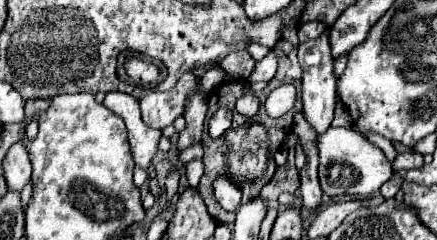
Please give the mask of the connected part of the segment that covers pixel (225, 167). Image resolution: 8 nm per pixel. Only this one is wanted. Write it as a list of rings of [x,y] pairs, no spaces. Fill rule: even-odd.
[[[262,108],[260,116],[254,118],[254,122],[246,124],[246,126],[240,126],[240,128],[232,128],[230,132],[226,132],[224,136],[224,144],[220,140],[210,140],[208,132],[202,134],[202,146],[204,146],[204,164],[206,164],[206,170],[204,170],[204,176],[198,184],[198,192],[200,196],[204,198],[204,204],[210,212],[210,216],[222,224],[230,224],[234,220],[234,214],[230,212],[224,212],[216,200],[214,200],[214,190],[212,190],[212,180],[216,176],[230,176],[240,188],[242,188],[242,204],[246,204],[246,200],[250,200],[250,196],[258,196],[262,186],[270,182],[274,170],[276,170],[276,162],[274,162],[274,152],[278,150],[278,146],[284,142],[286,138],[286,132],[290,130],[290,116],[294,112],[288,112],[284,114],[282,118],[270,118],[266,114],[266,110]],[[266,128],[266,130],[264,130]],[[268,132],[268,134],[266,134]]]

